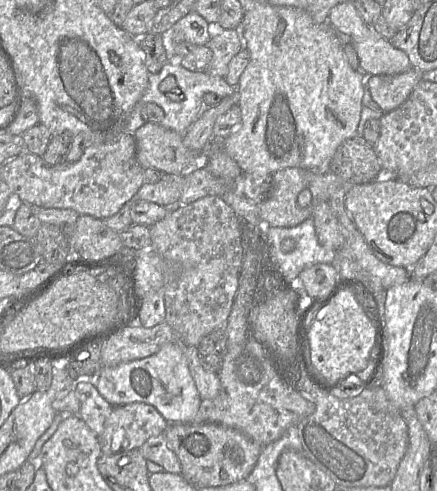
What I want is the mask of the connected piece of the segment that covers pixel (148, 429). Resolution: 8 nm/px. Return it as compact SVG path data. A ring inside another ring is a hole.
M134 402L113 406L111 413L105 420L103 432L98 436L101 454L116 455L124 451L139 449L150 437L163 434L167 426L167 421L150 404Z

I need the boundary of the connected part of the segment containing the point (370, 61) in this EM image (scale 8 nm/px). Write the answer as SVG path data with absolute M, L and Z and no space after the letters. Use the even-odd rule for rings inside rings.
M342 2L334 6L329 13L328 22L337 33L350 37L365 75L400 74L412 68L408 55L403 50L393 46L362 20L354 2Z

